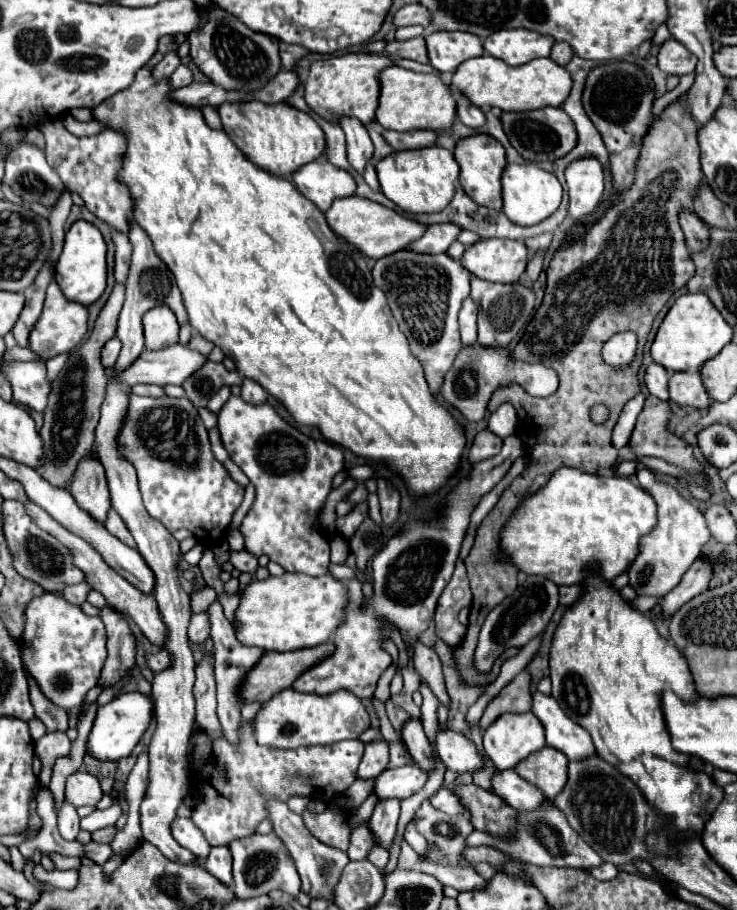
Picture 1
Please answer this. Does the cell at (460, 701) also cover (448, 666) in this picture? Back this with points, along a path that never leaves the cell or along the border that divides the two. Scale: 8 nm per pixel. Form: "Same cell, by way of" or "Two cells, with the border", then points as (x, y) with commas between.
Same cell, by way of (455, 685)

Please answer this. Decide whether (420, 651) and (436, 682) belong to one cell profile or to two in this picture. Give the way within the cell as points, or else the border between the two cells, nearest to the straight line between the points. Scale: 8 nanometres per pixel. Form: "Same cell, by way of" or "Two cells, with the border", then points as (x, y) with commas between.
Same cell, by way of (425, 667)

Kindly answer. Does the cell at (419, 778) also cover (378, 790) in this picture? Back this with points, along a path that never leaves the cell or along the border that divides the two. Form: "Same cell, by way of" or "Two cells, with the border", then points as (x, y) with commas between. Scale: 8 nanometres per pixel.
Same cell, by way of (400, 783)

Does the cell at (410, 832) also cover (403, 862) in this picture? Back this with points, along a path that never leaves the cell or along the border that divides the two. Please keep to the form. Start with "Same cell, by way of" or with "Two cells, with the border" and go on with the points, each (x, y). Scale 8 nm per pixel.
Two cells, with the border (402, 836), (406, 839), (406, 842), (408, 842), (408, 844), (410, 844), (410, 846), (419, 855), (422, 856)

